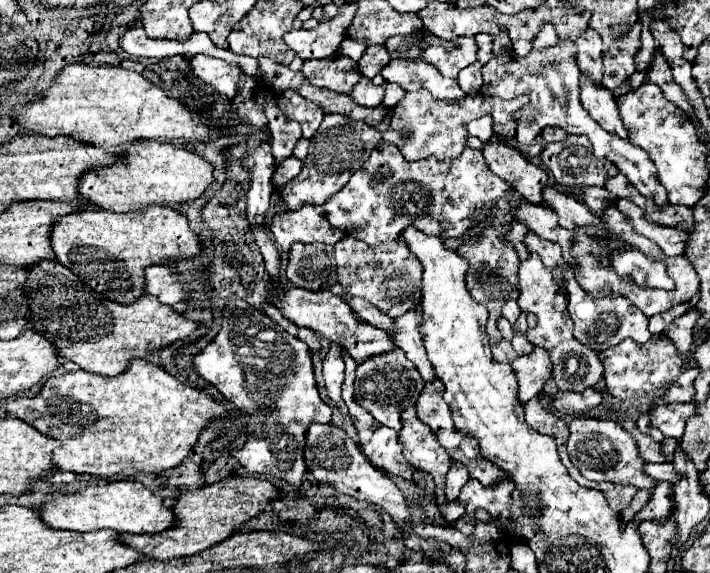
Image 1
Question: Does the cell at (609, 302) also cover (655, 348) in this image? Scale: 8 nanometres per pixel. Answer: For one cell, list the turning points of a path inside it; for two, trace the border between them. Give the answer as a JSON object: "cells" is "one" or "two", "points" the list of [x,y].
{"cells":"two","points":[[599,352],[627,339],[634,340],[637,344],[644,344],[646,341],[649,341],[651,335]]}

